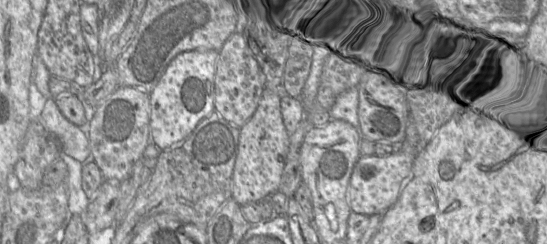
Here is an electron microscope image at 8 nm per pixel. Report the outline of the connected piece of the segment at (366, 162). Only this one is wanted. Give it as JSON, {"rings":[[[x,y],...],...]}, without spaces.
{"rings":[[[398,151],[387,155],[360,155],[351,174],[347,200],[351,211],[372,216],[384,214],[398,200],[411,175],[416,154]]]}

